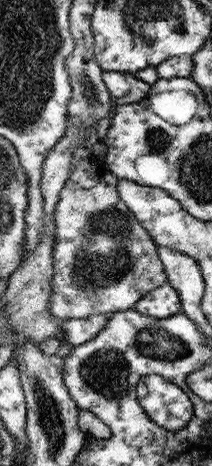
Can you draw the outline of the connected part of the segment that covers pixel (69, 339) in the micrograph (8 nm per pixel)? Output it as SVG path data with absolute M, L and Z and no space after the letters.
M113 313L93 315L87 319L65 320L61 340L71 346L84 345L97 338L101 331L107 329L111 317L113 317Z

